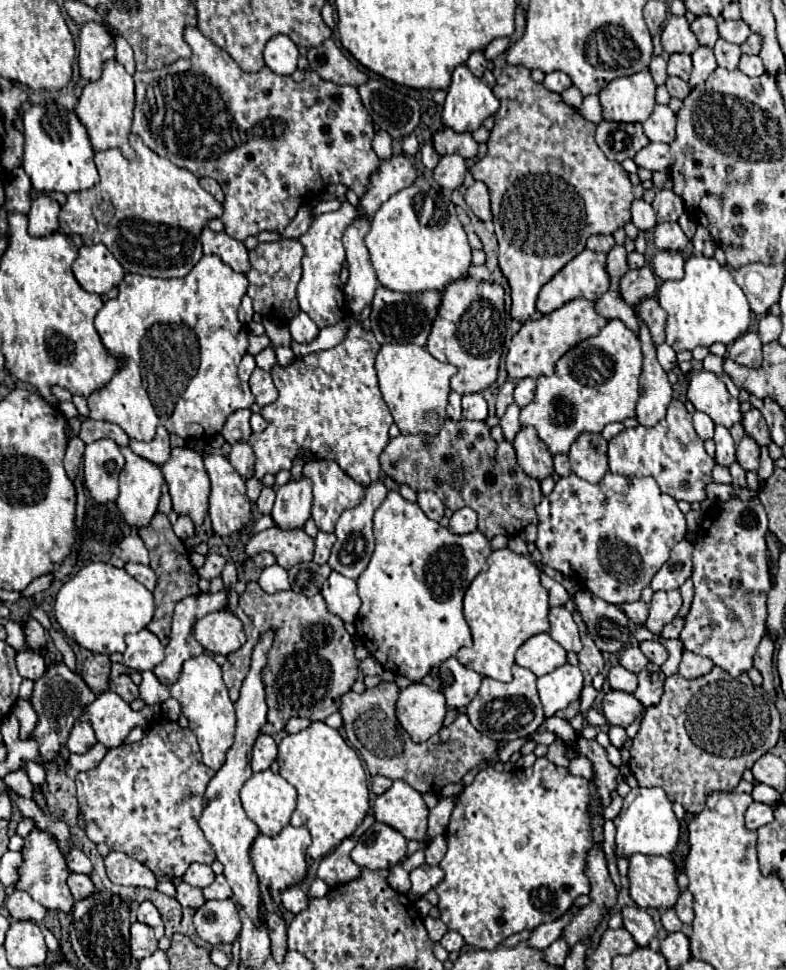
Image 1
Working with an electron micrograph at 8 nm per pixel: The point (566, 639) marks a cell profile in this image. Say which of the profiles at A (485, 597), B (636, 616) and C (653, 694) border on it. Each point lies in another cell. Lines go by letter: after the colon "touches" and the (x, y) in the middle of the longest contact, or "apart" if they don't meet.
A: touches (548, 619)
B: apart
C: apart

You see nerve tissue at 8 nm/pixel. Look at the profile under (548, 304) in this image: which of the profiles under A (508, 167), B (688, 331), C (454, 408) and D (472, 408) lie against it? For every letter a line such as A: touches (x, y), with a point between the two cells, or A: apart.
A: touches (555, 274)
B: apart
C: apart
D: apart

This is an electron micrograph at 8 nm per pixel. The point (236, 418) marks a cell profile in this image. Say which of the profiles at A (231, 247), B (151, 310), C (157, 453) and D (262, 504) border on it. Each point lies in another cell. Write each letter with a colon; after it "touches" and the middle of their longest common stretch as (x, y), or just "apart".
A: apart
B: touches (230, 414)
C: apart
D: apart

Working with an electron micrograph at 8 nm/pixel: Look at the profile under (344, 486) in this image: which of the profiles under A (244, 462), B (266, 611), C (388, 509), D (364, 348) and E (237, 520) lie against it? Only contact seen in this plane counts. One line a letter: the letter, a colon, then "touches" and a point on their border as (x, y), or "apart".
A: apart
B: apart
C: apart
D: touches (339, 468)
E: apart

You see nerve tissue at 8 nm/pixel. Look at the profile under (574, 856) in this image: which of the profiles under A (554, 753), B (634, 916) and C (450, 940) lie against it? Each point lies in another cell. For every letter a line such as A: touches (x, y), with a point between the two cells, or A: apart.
A: touches (554, 764)
B: apart
C: touches (460, 935)

